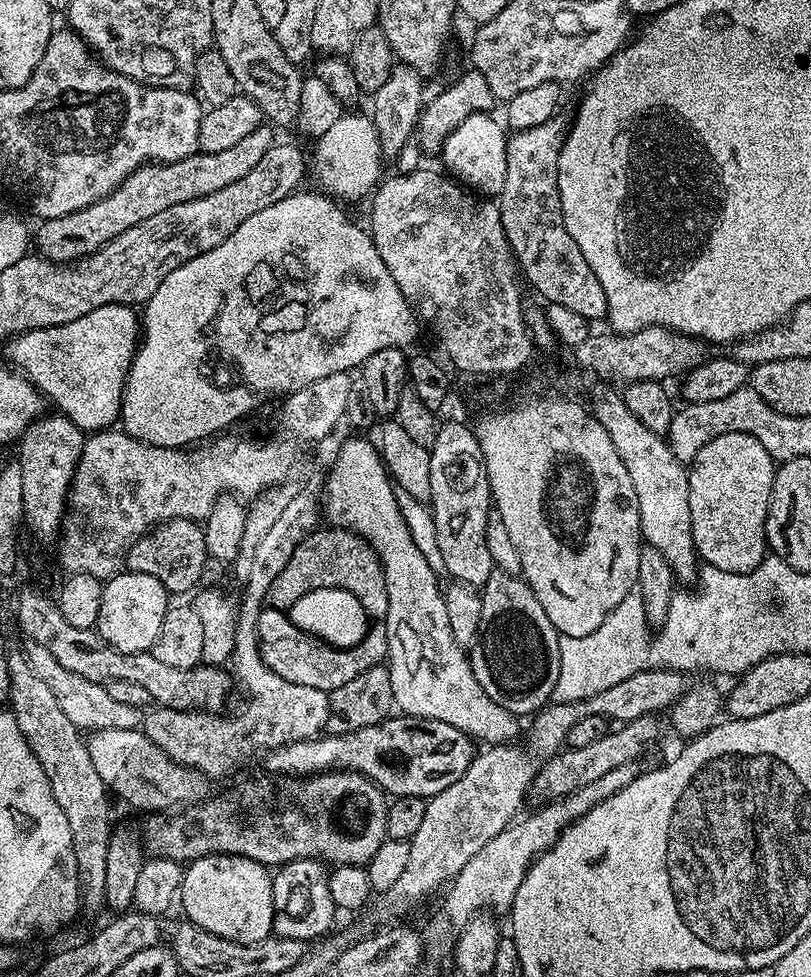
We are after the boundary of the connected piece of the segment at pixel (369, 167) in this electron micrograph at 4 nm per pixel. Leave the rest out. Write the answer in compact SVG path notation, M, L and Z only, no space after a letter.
M342 114L338 122L334 122L334 126L330 126L330 130L326 130L326 134L322 134L315 144L316 149L312 154L310 152L310 176L316 179L315 187L321 193L341 201L356 200L359 196L367 197L381 183L380 139L372 124L371 115Z

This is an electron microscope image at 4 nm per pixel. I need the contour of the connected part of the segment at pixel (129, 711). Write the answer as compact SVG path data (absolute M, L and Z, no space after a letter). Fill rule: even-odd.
M29 643L27 645L26 659L30 667L36 672L38 678L50 686L51 693L58 698L62 708L62 714L70 718L70 722L79 730L95 730L98 728L113 728L114 730L130 730L140 728L142 724L142 712L139 707L126 702L118 702L107 693L103 683L88 681L81 674L66 670L54 658L53 654L46 650L45 646Z

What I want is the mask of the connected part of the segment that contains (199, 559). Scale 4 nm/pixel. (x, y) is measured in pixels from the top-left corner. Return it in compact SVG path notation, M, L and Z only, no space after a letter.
M186 518L165 520L155 525L139 537L139 571L158 578L158 582L162 582L162 586L169 594L188 591L191 593L200 584L198 582L204 572L204 563L209 563L210 560L207 542L204 541L204 531L197 521Z

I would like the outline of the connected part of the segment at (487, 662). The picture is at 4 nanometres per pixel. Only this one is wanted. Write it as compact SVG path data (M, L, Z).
M493 567L490 578L482 585L479 593L481 600L480 629L475 643L470 648L470 659L474 678L478 678L478 686L486 690L486 694L498 706L510 710L517 718L535 714L552 700L552 691L558 682L560 669L560 633L546 618L546 610L538 602L534 590L524 580L523 575L506 574L506 570Z

